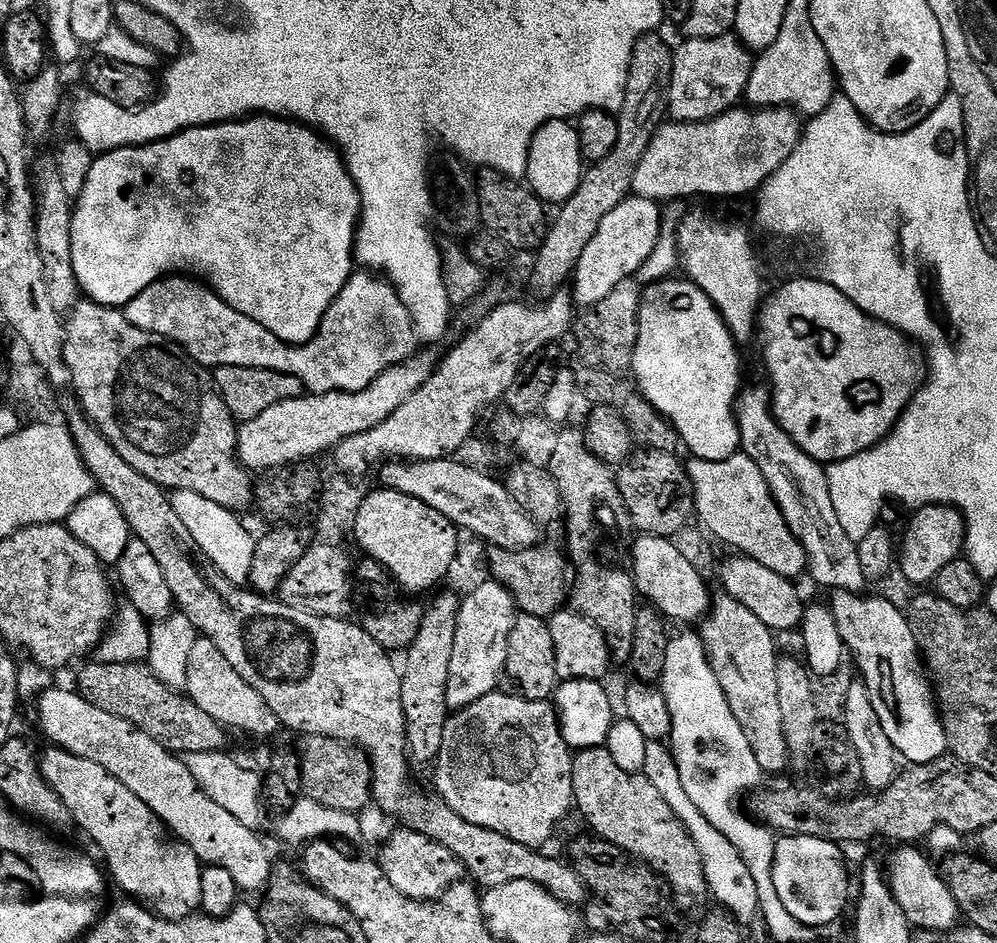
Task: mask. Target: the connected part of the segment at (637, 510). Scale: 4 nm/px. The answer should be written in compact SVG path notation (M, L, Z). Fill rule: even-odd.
M636 450L625 464L615 469L616 492L637 528L637 533L676 538L693 519L696 503L685 461L677 454L662 454L662 450Z

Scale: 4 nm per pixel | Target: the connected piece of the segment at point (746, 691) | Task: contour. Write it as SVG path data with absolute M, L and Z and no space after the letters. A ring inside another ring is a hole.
M727 594L711 601L707 616L702 621L699 634L704 640L704 649L708 655L710 666L718 678L718 686L722 686L722 694L726 694L726 702L730 702L730 710L734 710L734 718L738 718L738 726L742 726L742 734L750 742L750 750L754 750L754 758L758 758L758 766L765 774L780 772L789 767L788 747L782 734L782 713L778 707L778 670L776 661L776 640L771 628L758 622L742 602L738 602Z

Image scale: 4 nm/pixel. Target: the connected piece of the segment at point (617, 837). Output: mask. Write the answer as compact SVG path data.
M607 746L602 748L582 748L572 757L572 799L575 807L580 808L584 820L589 824L591 831L599 839L609 840L614 846L618 846L623 852L627 852L649 868L655 870L666 881L669 888L678 897L681 909L696 908L705 899L709 899L710 893L706 874L702 866L702 854L698 854L698 846L694 846L694 838L686 830L676 811L658 794L658 789L639 772L627 772L614 762L612 751Z

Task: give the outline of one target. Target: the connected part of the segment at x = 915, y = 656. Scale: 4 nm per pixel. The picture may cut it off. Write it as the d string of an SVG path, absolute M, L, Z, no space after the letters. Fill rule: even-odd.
M835 590L831 593L830 607L834 614L834 623L838 625L838 634L842 634L845 649L860 667L859 679L866 686L870 702L874 705L890 742L894 742L897 753L903 759L905 756L909 765L934 762L948 752L948 739L944 733L944 723L940 721L934 688L920 655L920 647L916 644L907 615L901 609L899 612L890 601L883 600L880 596L868 595L846 590Z

